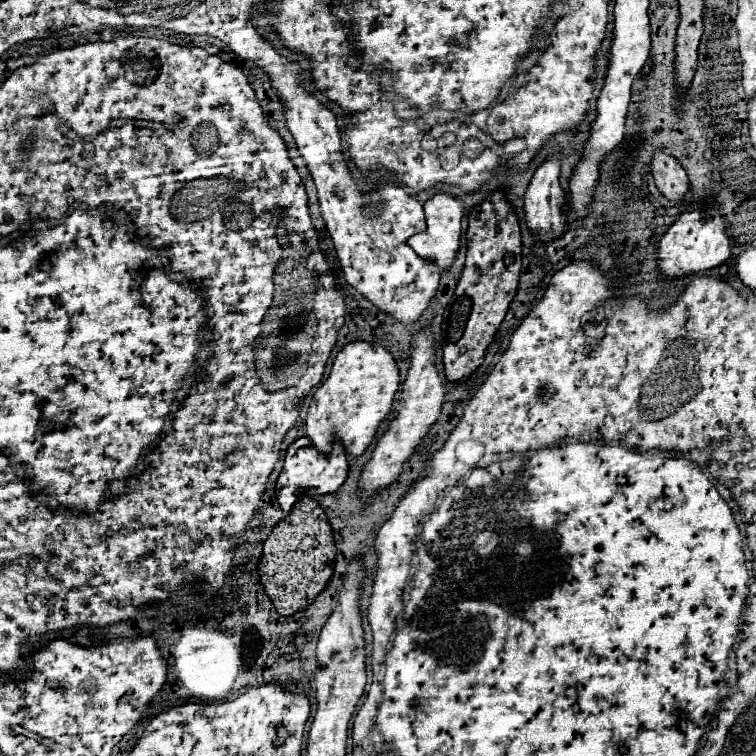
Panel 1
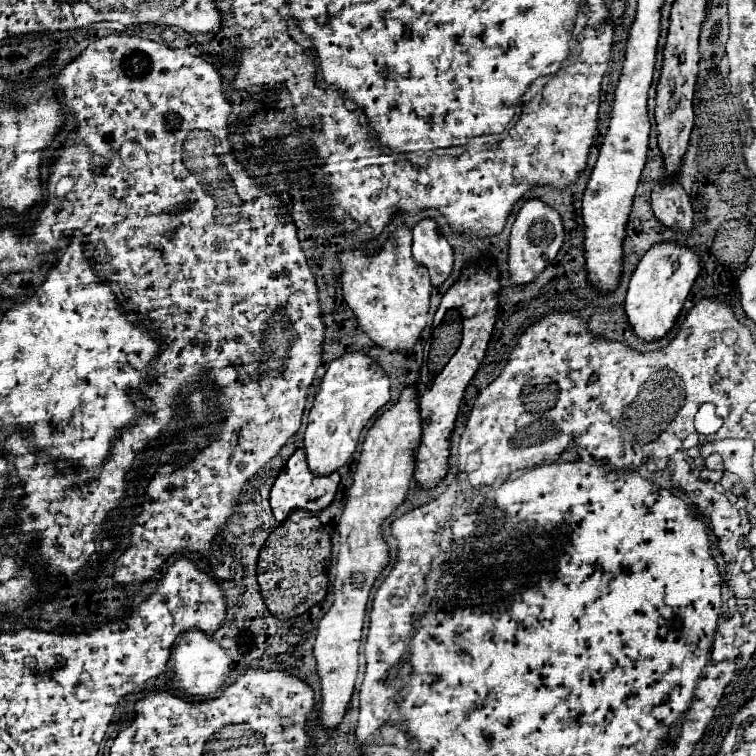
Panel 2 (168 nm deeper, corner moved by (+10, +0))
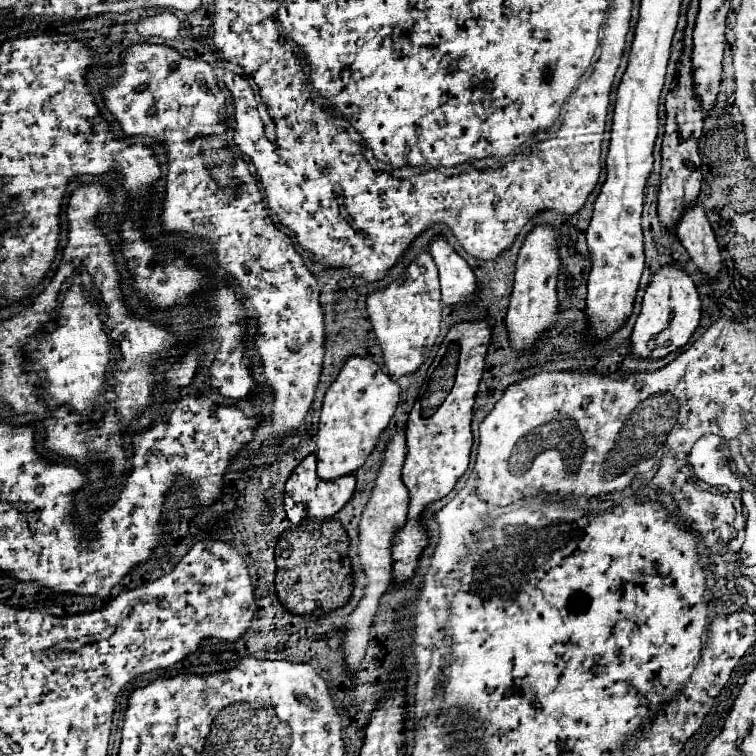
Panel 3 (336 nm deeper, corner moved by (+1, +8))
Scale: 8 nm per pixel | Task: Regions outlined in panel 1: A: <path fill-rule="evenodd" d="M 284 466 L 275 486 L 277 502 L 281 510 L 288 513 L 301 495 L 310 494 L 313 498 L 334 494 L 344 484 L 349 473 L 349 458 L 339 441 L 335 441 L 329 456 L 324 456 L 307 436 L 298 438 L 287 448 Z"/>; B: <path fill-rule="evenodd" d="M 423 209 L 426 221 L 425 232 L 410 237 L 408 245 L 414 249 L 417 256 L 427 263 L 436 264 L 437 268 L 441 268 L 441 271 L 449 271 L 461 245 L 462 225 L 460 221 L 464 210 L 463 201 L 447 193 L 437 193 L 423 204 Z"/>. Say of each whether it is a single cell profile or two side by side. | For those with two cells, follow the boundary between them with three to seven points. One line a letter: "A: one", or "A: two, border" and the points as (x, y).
A: one
B: one

